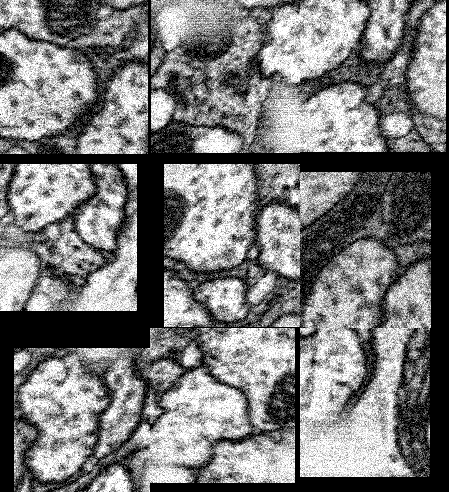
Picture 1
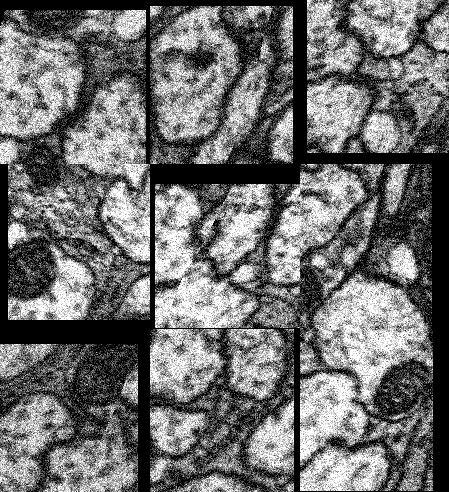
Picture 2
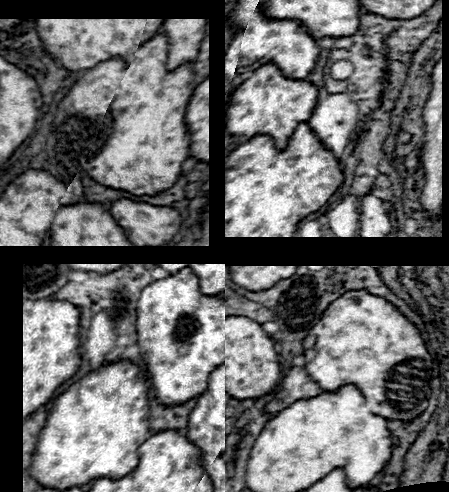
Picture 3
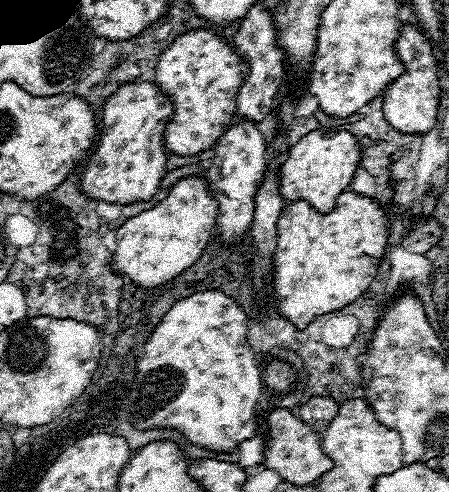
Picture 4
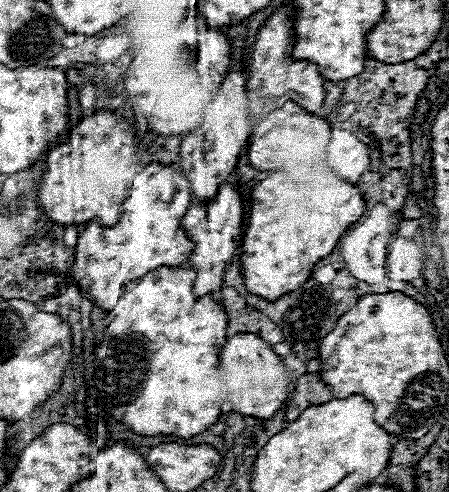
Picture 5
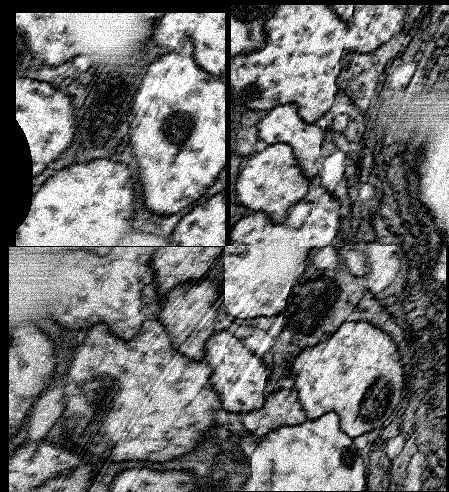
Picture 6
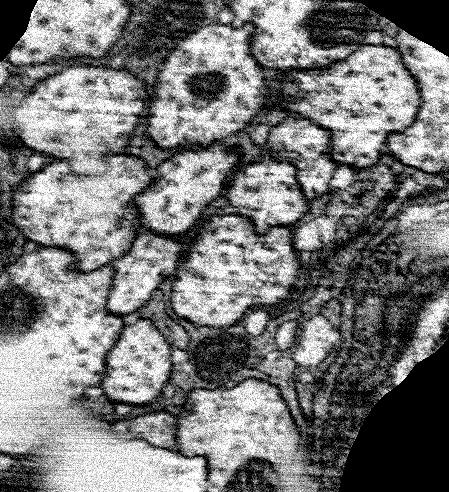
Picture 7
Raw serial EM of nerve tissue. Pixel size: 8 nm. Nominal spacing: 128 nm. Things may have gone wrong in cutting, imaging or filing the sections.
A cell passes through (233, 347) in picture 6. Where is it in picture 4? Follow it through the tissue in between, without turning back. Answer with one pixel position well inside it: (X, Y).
(295, 453)

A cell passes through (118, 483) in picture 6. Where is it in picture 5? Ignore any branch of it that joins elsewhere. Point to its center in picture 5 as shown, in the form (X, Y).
(184, 468)

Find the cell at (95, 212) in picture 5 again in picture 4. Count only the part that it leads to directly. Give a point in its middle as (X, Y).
(131, 160)

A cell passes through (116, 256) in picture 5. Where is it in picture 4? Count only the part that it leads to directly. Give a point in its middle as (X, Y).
(165, 240)

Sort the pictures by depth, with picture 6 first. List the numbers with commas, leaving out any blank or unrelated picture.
6, 7, 3, 5, 2, 1, 4

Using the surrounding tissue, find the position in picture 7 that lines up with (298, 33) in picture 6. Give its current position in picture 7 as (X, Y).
(359, 75)

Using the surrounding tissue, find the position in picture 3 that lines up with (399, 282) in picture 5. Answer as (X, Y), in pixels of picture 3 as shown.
(380, 273)

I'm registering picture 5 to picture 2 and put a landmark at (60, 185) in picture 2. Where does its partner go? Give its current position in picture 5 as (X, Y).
(36, 235)

